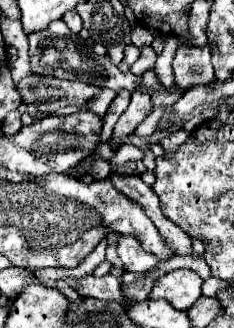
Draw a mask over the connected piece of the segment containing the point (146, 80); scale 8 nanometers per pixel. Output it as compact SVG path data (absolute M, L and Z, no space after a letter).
M150 68L150 70L146 70L142 74L142 88L146 88L146 90L160 90L160 86L162 86L162 82L158 80L154 68Z

